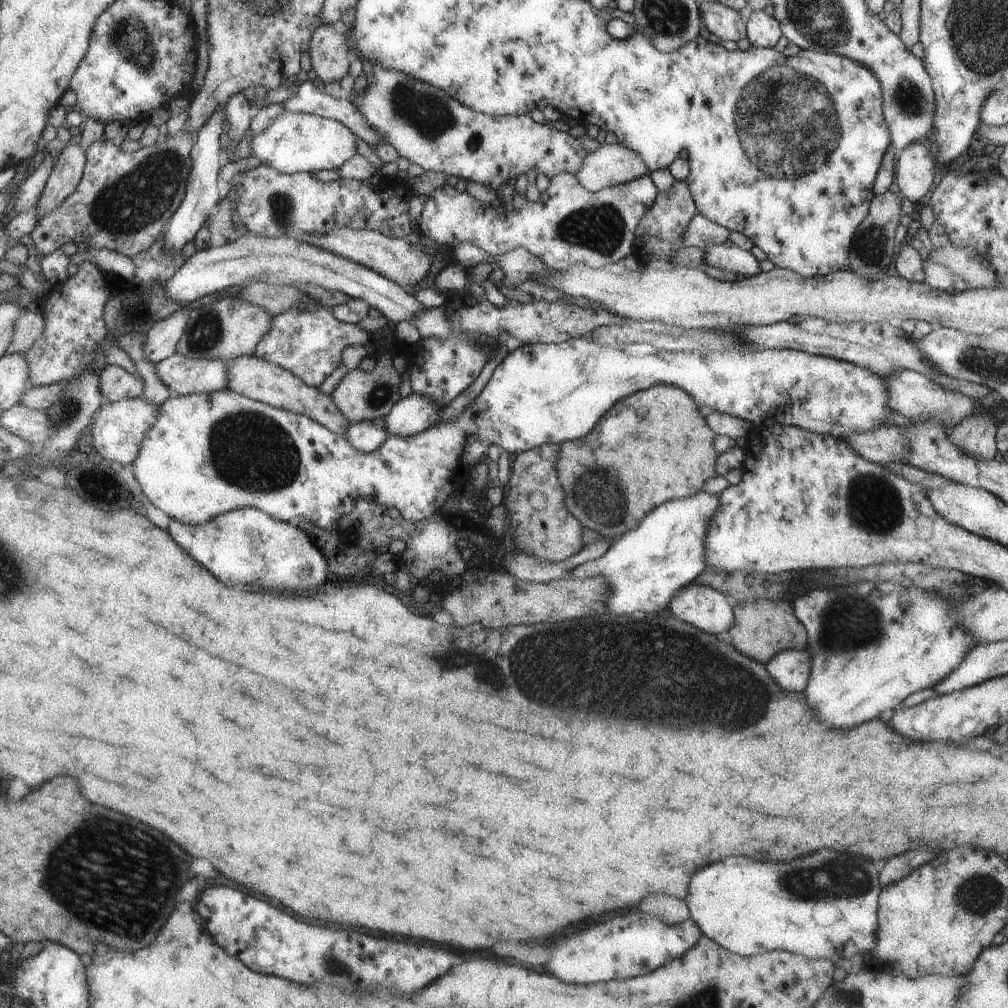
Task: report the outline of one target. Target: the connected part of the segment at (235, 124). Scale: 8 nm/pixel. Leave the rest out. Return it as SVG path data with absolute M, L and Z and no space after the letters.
M236 92L226 100L224 113L224 119L229 122L227 134L229 134L233 141L229 148L220 148L221 161L226 164L229 162L227 156L233 152L235 145L241 139L243 133L249 129L248 126L250 125L250 118L252 117L253 111L243 93Z

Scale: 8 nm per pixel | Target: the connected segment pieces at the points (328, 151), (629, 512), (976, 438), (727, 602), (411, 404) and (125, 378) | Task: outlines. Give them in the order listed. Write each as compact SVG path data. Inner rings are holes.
M284 112L258 135L252 135L252 156L282 173L308 172L340 167L355 152L356 136L340 122L309 113Z
M657 383L613 403L604 414L605 416L601 415L601 424L597 424L593 432L560 444L557 474L565 492L565 505L569 512L582 526L585 524L585 528L599 532L605 539L619 537L624 532L631 531L658 504L671 499L682 499L703 490L705 482L716 475L713 431L704 419L704 411L684 389ZM587 450L589 450L589 478L581 478L581 474L577 474L579 464L575 462L581 460L583 456L581 452Z
M979 410L951 428L948 440L962 453L977 460L991 460L995 456L995 418L990 410Z
M695 582L677 591L667 610L680 621L712 635L728 631L734 623L732 601L711 586Z
M412 392L401 397L383 417L383 428L389 435L414 435L437 422L440 410L441 407L430 398Z
M107 365L100 374L100 387L109 402L140 397L145 385L140 374L133 375L117 365Z

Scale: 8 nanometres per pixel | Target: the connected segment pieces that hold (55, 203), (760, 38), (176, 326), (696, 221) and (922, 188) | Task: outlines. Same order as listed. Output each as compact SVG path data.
M70 143L65 146L38 202L39 220L58 209L78 189L87 161L86 150L81 146Z
M762 9L752 11L746 24L746 39L750 42L750 46L773 47L782 35L780 21L764 13Z
M183 306L171 313L163 321L154 323L147 332L147 340L143 345L145 359L160 363L177 352L177 342L181 340L187 330L189 319L192 316L191 306Z
M699 212L693 216L682 235L682 246L706 249L713 245L721 245L730 235L730 231L713 221L707 220Z
M909 143L894 160L894 180L903 198L917 204L931 188L935 157L921 144Z

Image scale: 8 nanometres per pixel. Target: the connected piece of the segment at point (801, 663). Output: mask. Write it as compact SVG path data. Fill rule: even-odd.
M785 649L772 656L765 668L785 690L803 690L809 678L810 654L805 650Z

